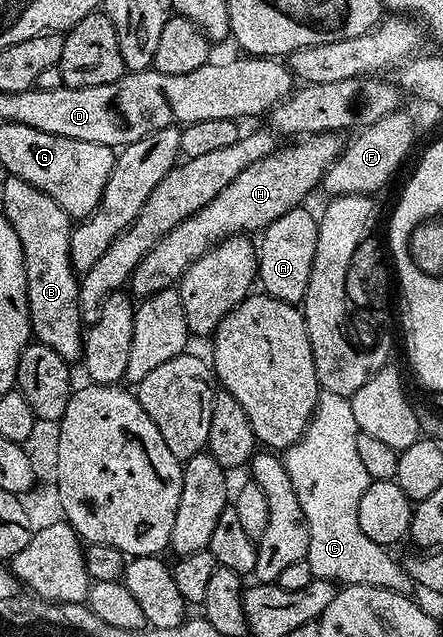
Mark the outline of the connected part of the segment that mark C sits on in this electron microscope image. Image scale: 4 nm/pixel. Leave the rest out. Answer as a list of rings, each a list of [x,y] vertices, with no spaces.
[[[319,392],[314,414],[310,416],[304,435],[288,450],[284,460],[288,479],[292,479],[292,487],[296,487],[296,499],[300,499],[300,507],[304,507],[304,519],[308,523],[308,551],[306,562],[312,567],[315,578],[320,581],[333,581],[339,586],[371,585],[381,589],[397,589],[406,591],[412,582],[406,576],[406,570],[390,558],[391,550],[380,543],[372,543],[364,531],[360,531],[358,522],[358,504],[360,495],[368,491],[370,476],[356,451],[358,438],[356,415],[352,415],[350,398]]]

